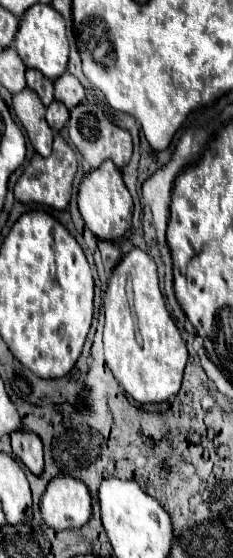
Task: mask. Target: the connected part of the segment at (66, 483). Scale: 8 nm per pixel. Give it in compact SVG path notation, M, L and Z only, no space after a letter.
M56 476L42 494L40 514L54 530L82 528L92 514L92 500L84 484L70 476Z

